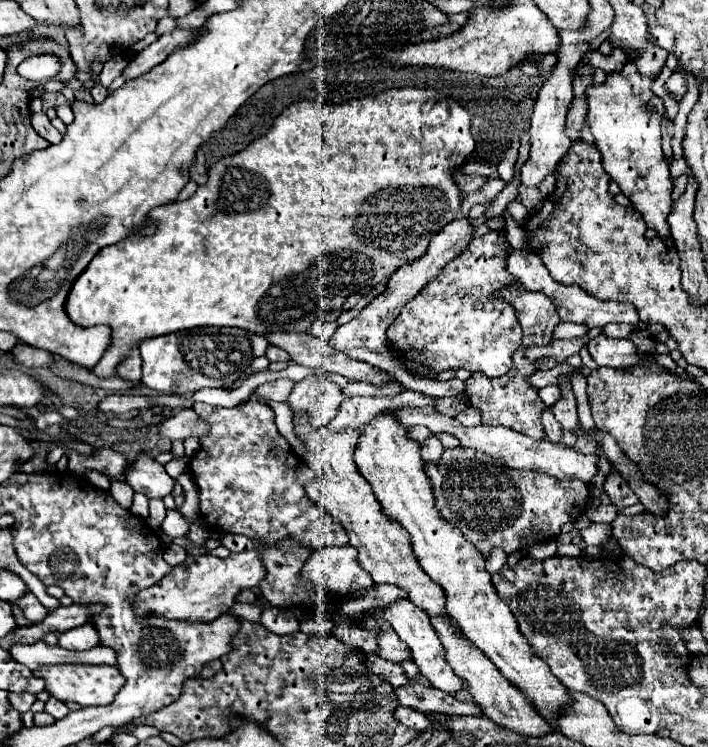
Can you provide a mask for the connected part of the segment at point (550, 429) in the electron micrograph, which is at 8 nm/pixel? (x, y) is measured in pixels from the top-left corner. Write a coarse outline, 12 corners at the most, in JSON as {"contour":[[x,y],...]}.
{"contour":[[549,409],[543,413],[547,439],[561,443],[563,429]]}

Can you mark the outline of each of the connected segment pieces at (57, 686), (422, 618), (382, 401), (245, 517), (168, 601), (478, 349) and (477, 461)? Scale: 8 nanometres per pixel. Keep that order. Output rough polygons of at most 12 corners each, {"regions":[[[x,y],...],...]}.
{"regions":[[[39,667],[45,689],[83,707],[113,703],[117,667]],[[409,599],[381,607],[433,687],[451,695],[463,681],[445,663],[429,615]],[[345,397],[333,431],[359,429],[395,409],[395,397]],[[195,403],[211,531],[347,545],[269,405]],[[255,549],[189,555],[135,599],[139,615],[213,621],[259,587]],[[503,231],[475,237],[387,329],[427,377],[511,369]],[[481,451],[425,465],[437,511],[483,557],[555,539],[589,485]]]}

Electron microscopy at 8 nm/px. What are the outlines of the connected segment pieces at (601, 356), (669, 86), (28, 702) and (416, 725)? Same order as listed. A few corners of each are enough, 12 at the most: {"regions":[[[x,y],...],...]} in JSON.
{"regions":[[[599,335],[587,343],[597,365],[629,367],[639,359],[629,339]],[[673,73],[665,89],[675,101],[685,95],[687,83],[683,75]],[[9,693],[9,701],[19,713],[35,703],[31,693]],[[397,707],[395,717],[405,727],[423,731],[431,723],[425,713]]]}

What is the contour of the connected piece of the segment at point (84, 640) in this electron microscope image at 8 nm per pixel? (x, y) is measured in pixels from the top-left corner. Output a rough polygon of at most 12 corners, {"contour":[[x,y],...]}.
{"contour":[[91,621],[59,635],[63,649],[97,647],[99,633]]}

